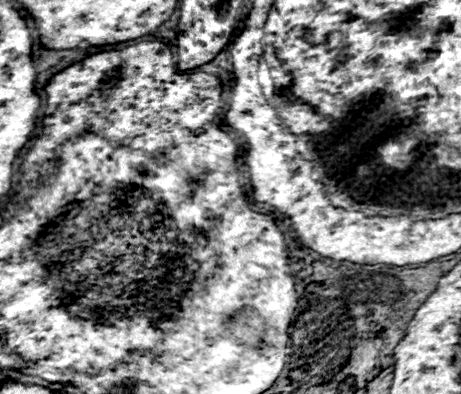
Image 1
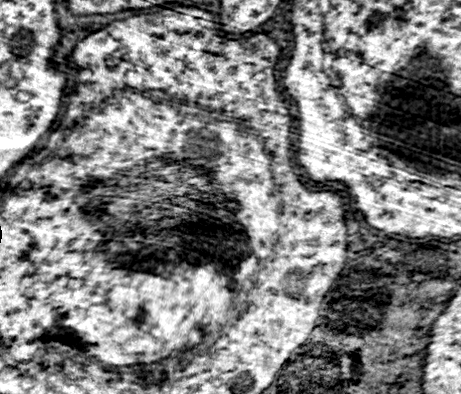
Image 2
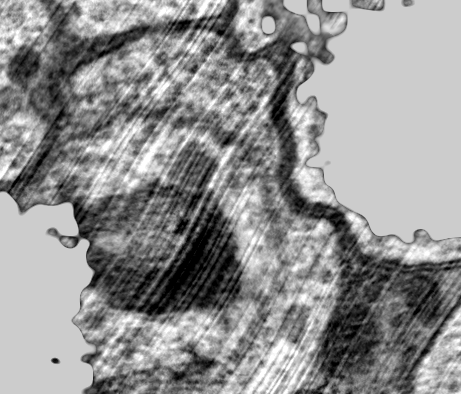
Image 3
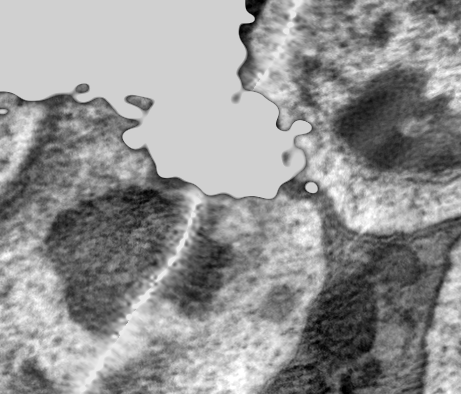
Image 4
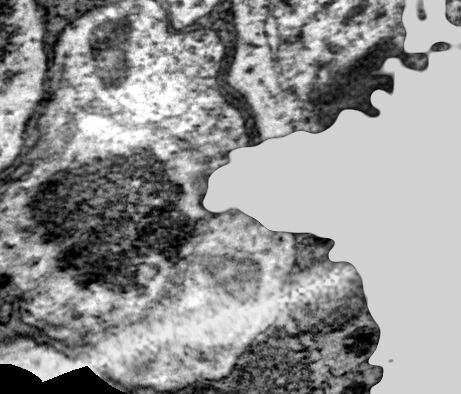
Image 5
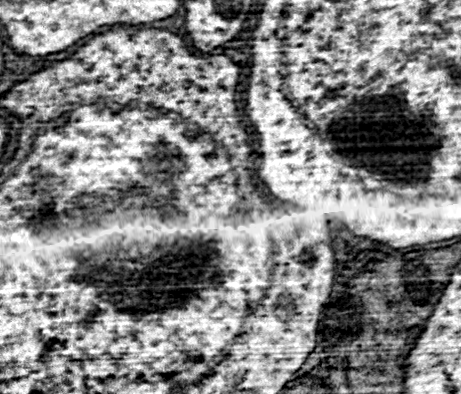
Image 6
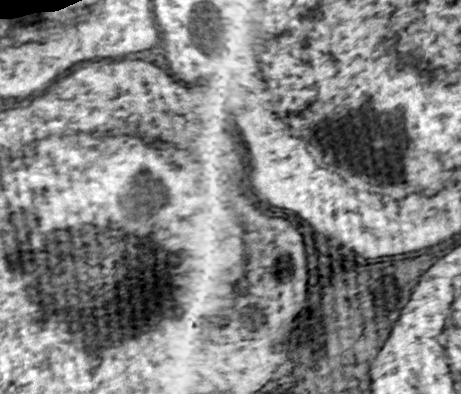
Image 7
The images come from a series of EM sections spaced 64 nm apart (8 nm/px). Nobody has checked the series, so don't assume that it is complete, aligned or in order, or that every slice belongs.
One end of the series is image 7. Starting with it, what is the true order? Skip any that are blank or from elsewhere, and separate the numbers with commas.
7, 6, 3, 2, 4, 1, 5

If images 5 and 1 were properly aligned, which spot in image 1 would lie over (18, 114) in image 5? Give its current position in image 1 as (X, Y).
(13, 149)

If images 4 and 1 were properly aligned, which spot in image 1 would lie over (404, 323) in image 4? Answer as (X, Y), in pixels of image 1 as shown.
(378, 337)

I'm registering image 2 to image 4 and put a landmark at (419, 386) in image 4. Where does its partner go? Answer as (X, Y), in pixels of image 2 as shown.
(424, 365)

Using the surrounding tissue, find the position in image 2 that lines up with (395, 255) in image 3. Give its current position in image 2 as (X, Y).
(407, 227)

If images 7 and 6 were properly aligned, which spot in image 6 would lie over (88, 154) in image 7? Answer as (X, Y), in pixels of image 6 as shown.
(114, 120)

